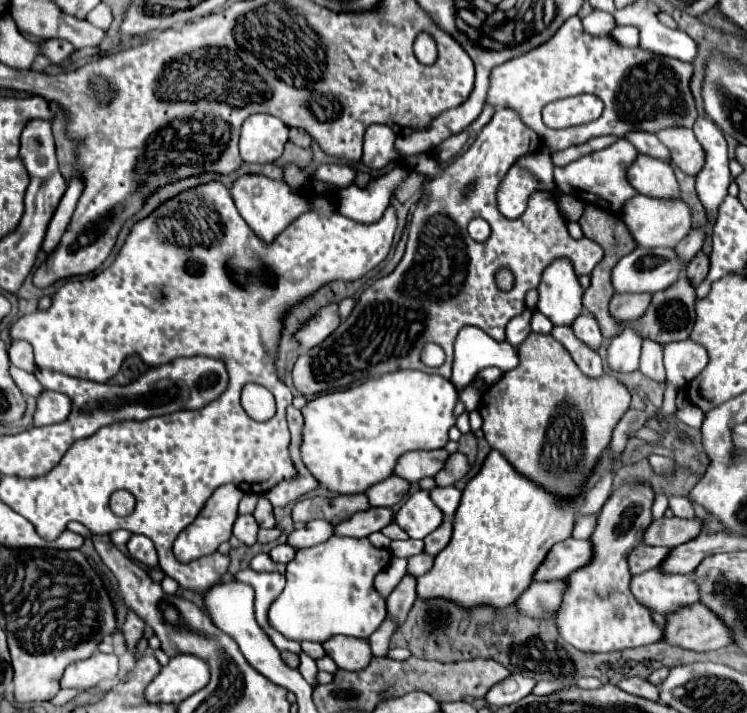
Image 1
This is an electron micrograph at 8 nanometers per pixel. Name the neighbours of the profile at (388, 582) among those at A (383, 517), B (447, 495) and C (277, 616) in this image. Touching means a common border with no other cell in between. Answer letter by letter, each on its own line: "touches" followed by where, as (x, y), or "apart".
A: apart
B: apart
C: touches (375, 577)

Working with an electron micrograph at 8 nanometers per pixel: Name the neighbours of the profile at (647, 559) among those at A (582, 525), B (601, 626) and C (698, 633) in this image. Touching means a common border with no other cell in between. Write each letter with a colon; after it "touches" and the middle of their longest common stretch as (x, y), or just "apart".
A: apart
B: touches (629, 555)
C: apart

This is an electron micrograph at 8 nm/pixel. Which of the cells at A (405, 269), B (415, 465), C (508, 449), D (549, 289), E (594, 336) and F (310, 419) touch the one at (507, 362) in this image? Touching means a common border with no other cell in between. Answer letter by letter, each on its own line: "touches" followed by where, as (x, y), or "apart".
A: touches (456, 338)
B: apart
C: touches (516, 366)
D: apart
E: apart
F: touches (454, 384)

